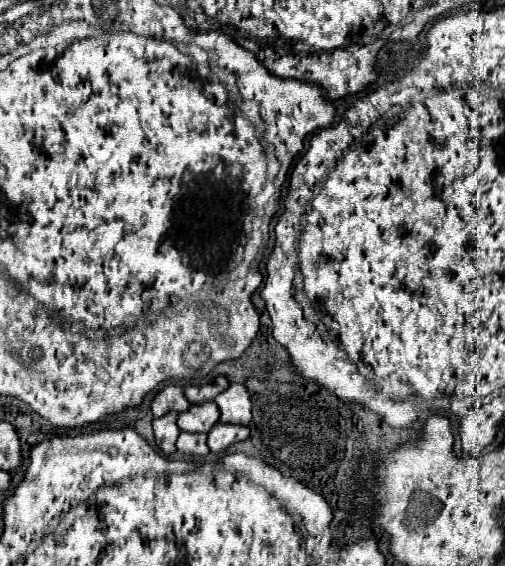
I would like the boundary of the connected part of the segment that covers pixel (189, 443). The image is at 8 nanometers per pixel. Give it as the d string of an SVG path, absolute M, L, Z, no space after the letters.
M179 434L177 450L183 454L205 458L209 454L207 448L207 434Z

